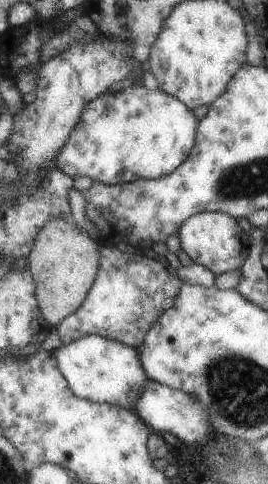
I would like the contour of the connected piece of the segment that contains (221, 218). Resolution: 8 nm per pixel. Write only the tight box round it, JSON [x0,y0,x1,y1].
[178,211,249,276]

